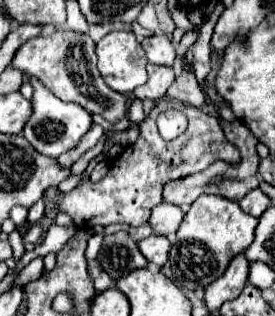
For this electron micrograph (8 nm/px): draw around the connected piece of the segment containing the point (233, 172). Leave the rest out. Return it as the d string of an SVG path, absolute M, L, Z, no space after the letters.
M219 119L223 131L225 131L225 137L227 139L233 139L233 145L239 149L241 153L241 161L239 163L227 163L227 161L215 161L211 167L207 167L205 171L201 173L195 173L195 175L189 175L189 177L183 177L183 179L177 179L177 181L171 181L165 185L163 189L163 201L167 203L173 203L173 205L191 205L197 197L205 195L205 193L211 193L211 195L221 195L221 197L227 197L227 199L233 199L233 201L241 201L241 197L245 197L245 193L253 191L259 187L259 179L257 179L257 167L259 167L259 155L255 151L255 145L257 145L257 139L255 135L249 131L249 127L241 121L235 121L235 123L227 123L223 119Z

